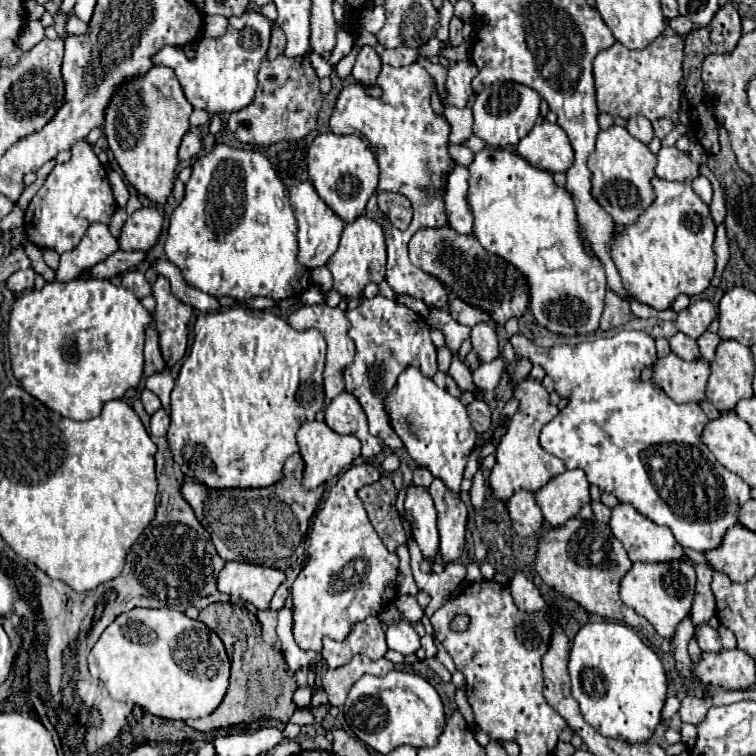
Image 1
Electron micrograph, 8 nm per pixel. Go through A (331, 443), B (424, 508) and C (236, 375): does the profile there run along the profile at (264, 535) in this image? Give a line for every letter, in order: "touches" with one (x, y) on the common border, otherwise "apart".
A: touches (303, 474)
B: apart
C: touches (241, 488)

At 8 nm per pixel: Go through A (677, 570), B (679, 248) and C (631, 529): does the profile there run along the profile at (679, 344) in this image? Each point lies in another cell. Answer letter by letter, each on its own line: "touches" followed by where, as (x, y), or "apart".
A: apart
B: apart
C: apart

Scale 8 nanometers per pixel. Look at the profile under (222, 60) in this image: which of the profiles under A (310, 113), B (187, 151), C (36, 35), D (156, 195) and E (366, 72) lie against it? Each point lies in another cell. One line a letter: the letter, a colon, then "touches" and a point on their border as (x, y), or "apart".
A: touches (254, 93)
B: apart
C: apart
D: touches (179, 82)
E: apart

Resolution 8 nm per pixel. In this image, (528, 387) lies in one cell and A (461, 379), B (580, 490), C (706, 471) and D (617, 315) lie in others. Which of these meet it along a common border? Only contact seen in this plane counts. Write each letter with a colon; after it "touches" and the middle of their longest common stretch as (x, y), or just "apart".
A: apart
B: touches (549, 480)
C: touches (545, 449)
D: apart

